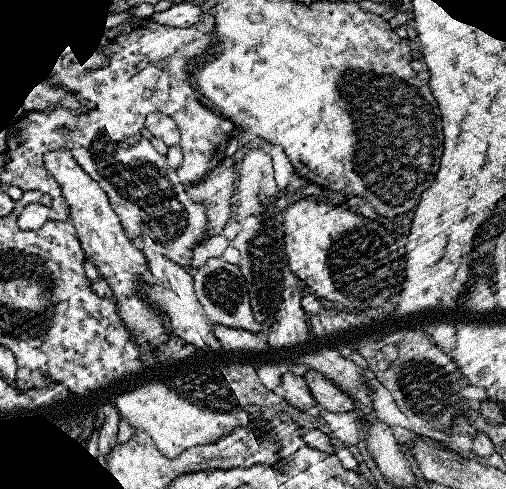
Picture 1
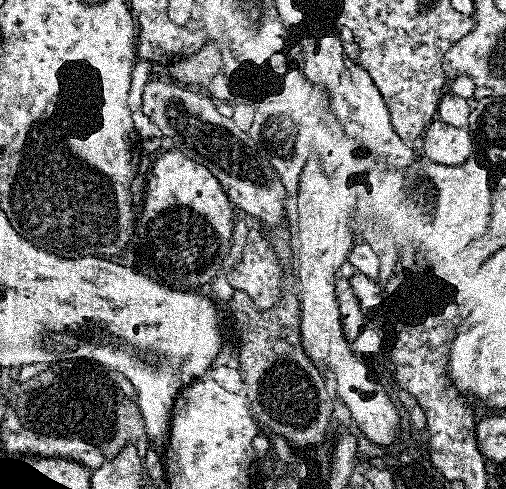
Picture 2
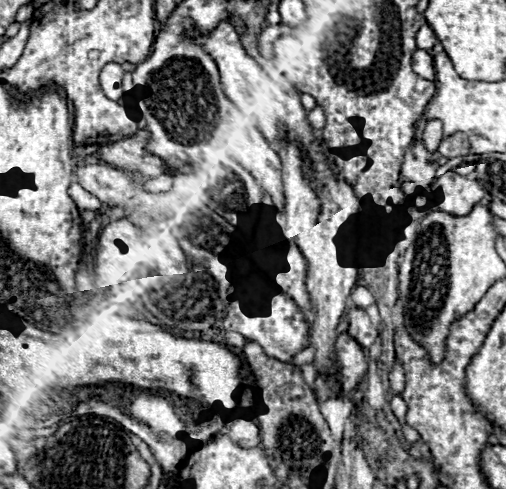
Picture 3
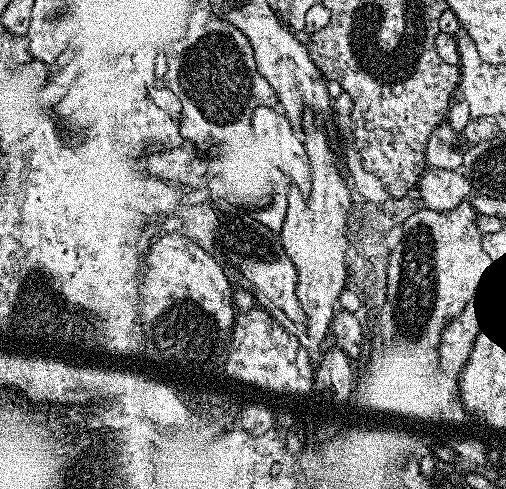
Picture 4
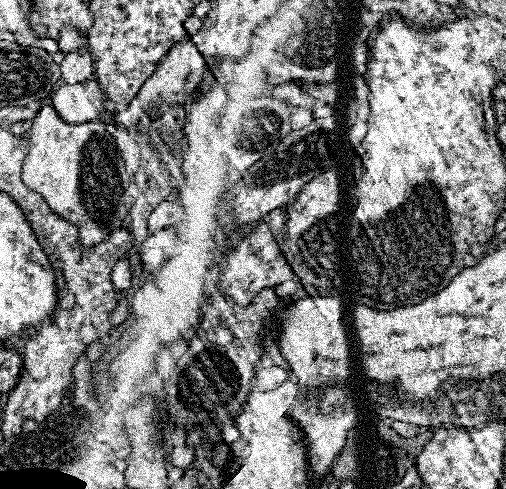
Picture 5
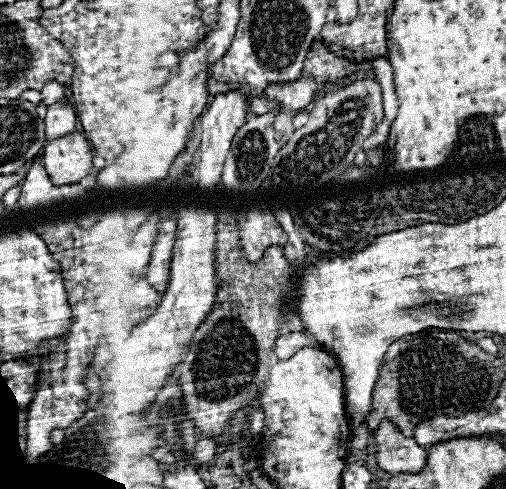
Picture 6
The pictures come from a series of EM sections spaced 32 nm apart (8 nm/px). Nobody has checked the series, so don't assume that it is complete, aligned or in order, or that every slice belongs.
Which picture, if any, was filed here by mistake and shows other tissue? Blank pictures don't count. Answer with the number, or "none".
none

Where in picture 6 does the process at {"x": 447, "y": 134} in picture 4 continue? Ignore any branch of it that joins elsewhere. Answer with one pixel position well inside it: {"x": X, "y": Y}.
{"x": 61, "y": 117}

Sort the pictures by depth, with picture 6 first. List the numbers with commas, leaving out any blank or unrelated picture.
6, 2, 5, 1, 3, 4

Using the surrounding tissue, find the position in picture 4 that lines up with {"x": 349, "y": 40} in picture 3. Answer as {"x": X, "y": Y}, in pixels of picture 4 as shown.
{"x": 374, "y": 25}

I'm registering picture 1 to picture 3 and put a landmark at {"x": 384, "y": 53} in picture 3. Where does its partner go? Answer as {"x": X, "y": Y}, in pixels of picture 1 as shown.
{"x": 12, "y": 315}

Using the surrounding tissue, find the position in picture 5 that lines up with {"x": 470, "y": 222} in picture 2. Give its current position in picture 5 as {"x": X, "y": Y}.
{"x": 43, "y": 175}

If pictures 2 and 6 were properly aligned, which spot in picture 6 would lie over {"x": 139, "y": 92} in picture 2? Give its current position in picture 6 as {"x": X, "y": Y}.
{"x": 386, "y": 93}

